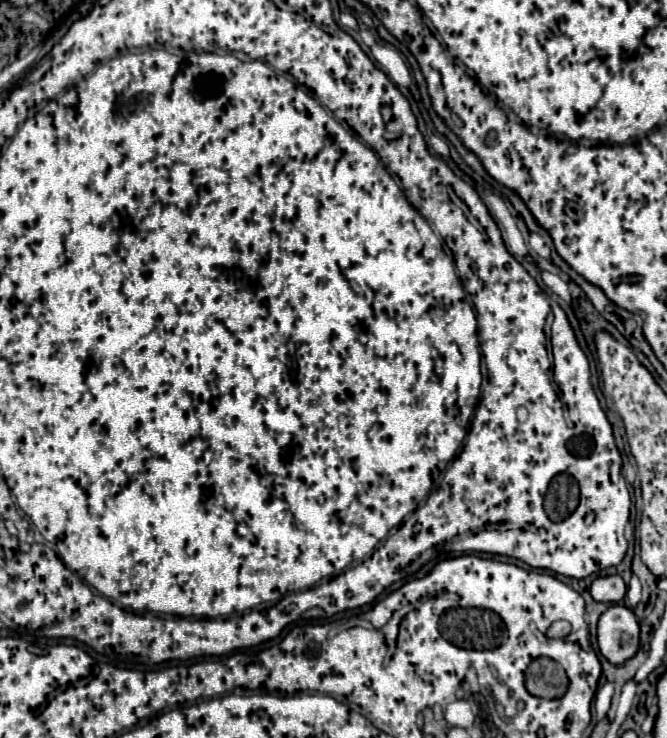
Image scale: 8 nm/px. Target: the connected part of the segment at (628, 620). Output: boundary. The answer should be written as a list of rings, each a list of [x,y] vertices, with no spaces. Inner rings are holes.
[[[622,604],[610,606],[598,620],[598,648],[612,664],[624,664],[640,646],[640,626],[634,612]]]

